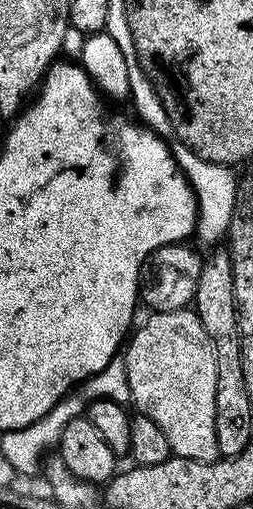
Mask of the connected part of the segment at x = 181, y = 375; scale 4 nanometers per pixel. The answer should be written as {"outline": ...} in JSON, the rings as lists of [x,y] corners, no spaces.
{"outline":[[[193,308],[151,312],[148,317],[142,326],[139,324],[133,330],[124,349],[130,401],[141,416],[152,419],[152,423],[164,431],[164,439],[168,439],[173,456],[203,463],[219,460],[216,435],[217,355],[212,339],[204,331]]]}

